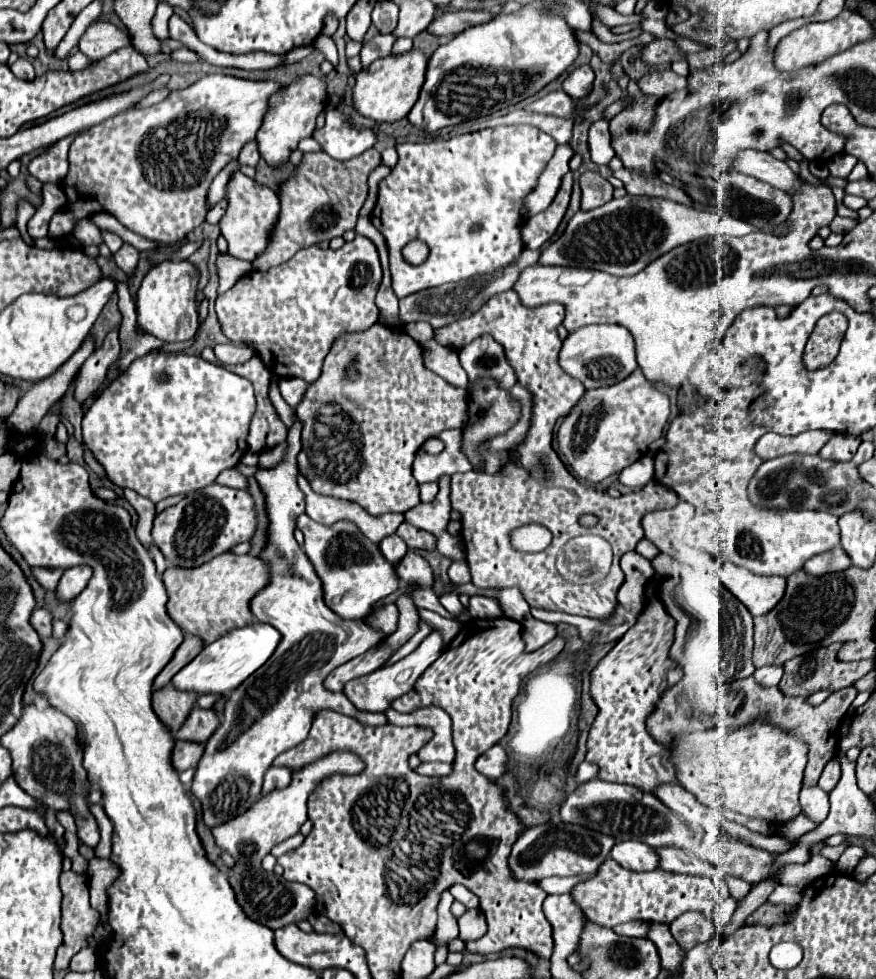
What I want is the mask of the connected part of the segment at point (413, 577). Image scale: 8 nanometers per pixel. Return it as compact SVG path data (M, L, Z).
M414 551L406 553L406 557L396 567L396 573L402 579L402 583L406 583L406 585L416 585L420 589L426 589L426 587L434 585L434 575L432 575L432 569L430 569L428 561L422 559Z

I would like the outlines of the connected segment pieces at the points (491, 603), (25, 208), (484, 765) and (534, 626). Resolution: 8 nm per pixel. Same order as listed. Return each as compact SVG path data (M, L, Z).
M484 595L470 597L466 611L478 619L494 619L494 617L504 615L504 613L500 613L500 603L494 597L484 597Z
M20 199L18 201L18 229L22 231L22 239L28 243L30 241L30 237L28 237L28 233L26 233L26 223L28 223L28 219L32 217L36 213L36 207L30 203L30 201L26 201L26 199Z
M494 745L492 749L488 749L484 755L478 757L476 761L476 769L488 777L488 779L498 779L504 773L504 763L506 763L506 753L500 745Z
M530 619L522 629L522 639L524 639L528 651L540 649L548 641L552 641L554 637L556 637L556 627L550 623L544 623L544 621Z

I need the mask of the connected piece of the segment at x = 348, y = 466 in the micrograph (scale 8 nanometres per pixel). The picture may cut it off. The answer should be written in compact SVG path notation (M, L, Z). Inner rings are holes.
M374 323L364 333L342 333L332 343L322 365L322 375L318 381L308 383L298 405L298 419L302 421L302 453L298 455L298 465L310 487L318 495L350 499L372 517L380 517L386 513L406 513L420 503L418 481L412 474L415 454L430 435L440 433L444 427L464 427L464 421L468 421L468 393L450 385L440 375L430 373L422 365L420 345L408 333ZM354 355L358 357L360 379L348 383L344 379L344 367Z

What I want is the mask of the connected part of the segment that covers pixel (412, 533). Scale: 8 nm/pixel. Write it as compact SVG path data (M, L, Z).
M402 523L396 531L396 535L408 545L408 549L424 549L424 551L436 551L436 537L424 529L416 529L408 523Z

